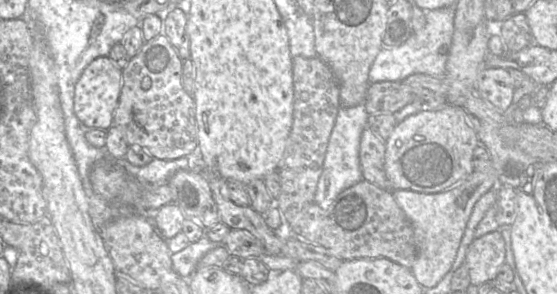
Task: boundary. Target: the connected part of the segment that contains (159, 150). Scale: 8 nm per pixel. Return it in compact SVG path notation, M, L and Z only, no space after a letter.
M160 34L153 39L144 42L139 52L128 60L127 66L122 69L122 85L119 95L118 105L114 111L113 125L119 127L129 146L136 145L146 150L153 159L174 160L181 157L189 156L197 148L197 127L195 122L195 104L193 97L189 95L182 85L182 63L183 60L179 57L175 48L171 45L168 38L164 34Z

